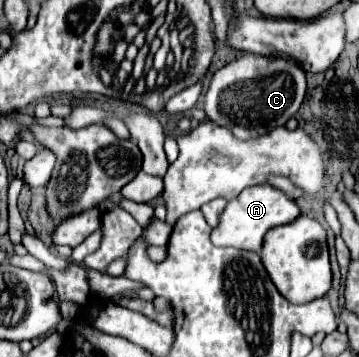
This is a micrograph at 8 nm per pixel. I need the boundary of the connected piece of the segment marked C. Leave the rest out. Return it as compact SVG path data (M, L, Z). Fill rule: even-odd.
M244 53L214 73L204 97L204 111L210 121L230 127L238 139L252 139L286 125L296 115L306 95L306 73L286 57L260 57Z

